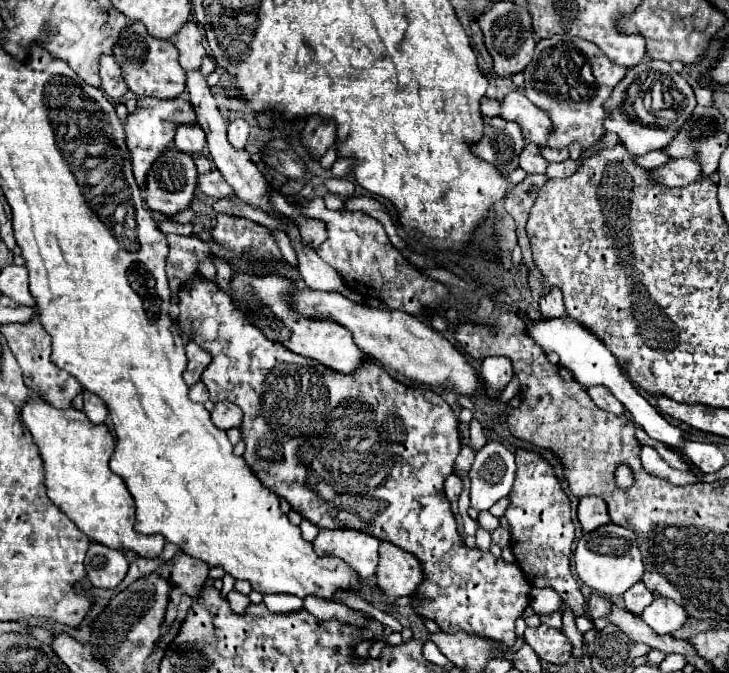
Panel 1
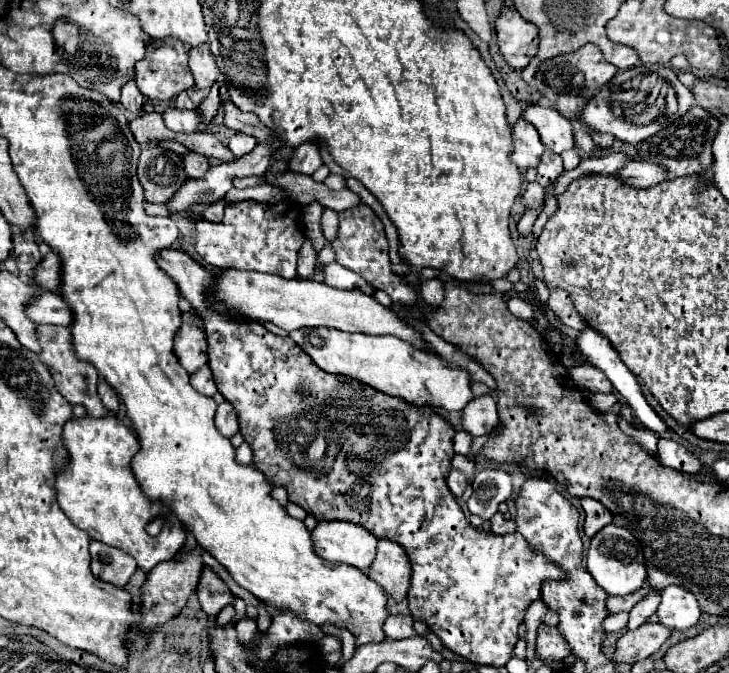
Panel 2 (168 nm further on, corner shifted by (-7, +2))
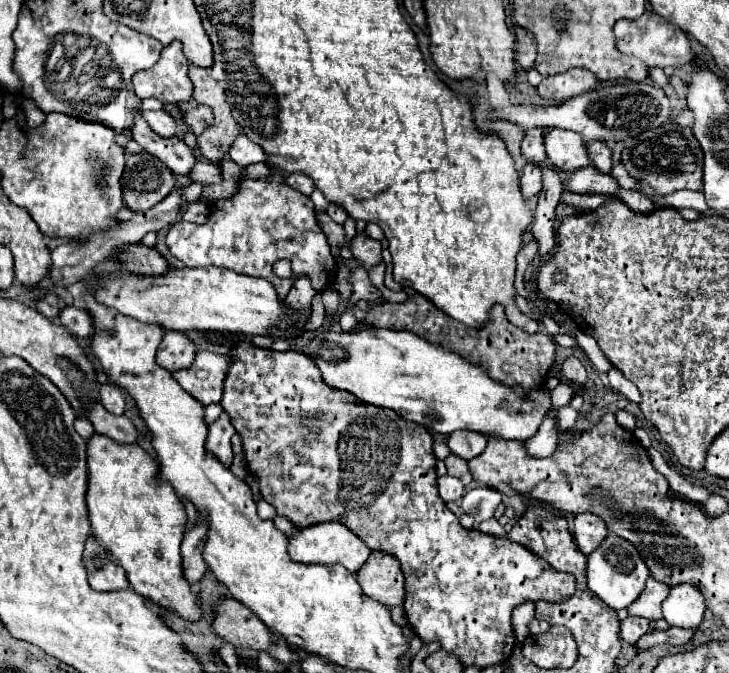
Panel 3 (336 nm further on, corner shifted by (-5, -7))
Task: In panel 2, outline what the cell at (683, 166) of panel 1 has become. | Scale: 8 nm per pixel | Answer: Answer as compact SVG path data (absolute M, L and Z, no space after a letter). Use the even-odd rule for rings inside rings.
M631 161L617 175L633 187L647 189L647 187L655 187L655 185L661 185L663 181L667 181L669 171L667 171L667 167L663 167L659 163Z

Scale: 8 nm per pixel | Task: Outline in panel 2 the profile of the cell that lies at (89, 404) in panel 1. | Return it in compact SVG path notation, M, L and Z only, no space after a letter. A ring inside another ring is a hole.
M99 381L97 393L99 393L99 397L101 397L101 401L103 401L103 405L105 405L107 411L117 411L117 407L119 407L119 397L117 397L117 393L115 393L105 381Z

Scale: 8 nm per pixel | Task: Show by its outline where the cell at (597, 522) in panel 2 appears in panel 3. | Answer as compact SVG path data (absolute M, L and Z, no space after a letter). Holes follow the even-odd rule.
M589 512L575 516L573 536L583 554L589 556L605 540L607 534L609 534L607 526L603 526L603 520L599 516L589 514Z

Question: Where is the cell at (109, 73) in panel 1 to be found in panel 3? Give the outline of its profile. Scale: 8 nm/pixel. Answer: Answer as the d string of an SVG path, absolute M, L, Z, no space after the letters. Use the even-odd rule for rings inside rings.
M135 114L135 126L131 128L131 136L145 152L149 152L155 158L159 158L161 162L165 162L167 168L173 170L173 174L187 174L195 164L195 156L183 140L179 140L175 136L163 138L159 134L155 134L147 126L147 122L143 122L143 118L139 118L139 114Z

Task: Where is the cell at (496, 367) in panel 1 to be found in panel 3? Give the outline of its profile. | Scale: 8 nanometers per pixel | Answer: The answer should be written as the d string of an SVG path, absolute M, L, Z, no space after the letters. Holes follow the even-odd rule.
M453 432L447 440L449 452L463 458L463 460L471 460L475 456L479 456L485 446L487 446L487 438L483 438L483 434L471 434L471 432Z

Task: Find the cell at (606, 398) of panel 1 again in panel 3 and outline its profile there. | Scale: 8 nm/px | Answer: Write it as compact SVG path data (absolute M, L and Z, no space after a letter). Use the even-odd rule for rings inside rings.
M571 356L571 358L567 358L567 360L563 362L561 372L565 374L565 380L569 380L571 384L577 384L577 386L585 384L585 380L587 380L585 366L583 366L575 356Z

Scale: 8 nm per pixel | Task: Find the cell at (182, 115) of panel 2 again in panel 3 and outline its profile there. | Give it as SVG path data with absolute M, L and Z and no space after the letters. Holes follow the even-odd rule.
M143 110L141 112L143 120L161 136L175 136L175 126L177 126L177 120L173 116L169 116L165 110Z

